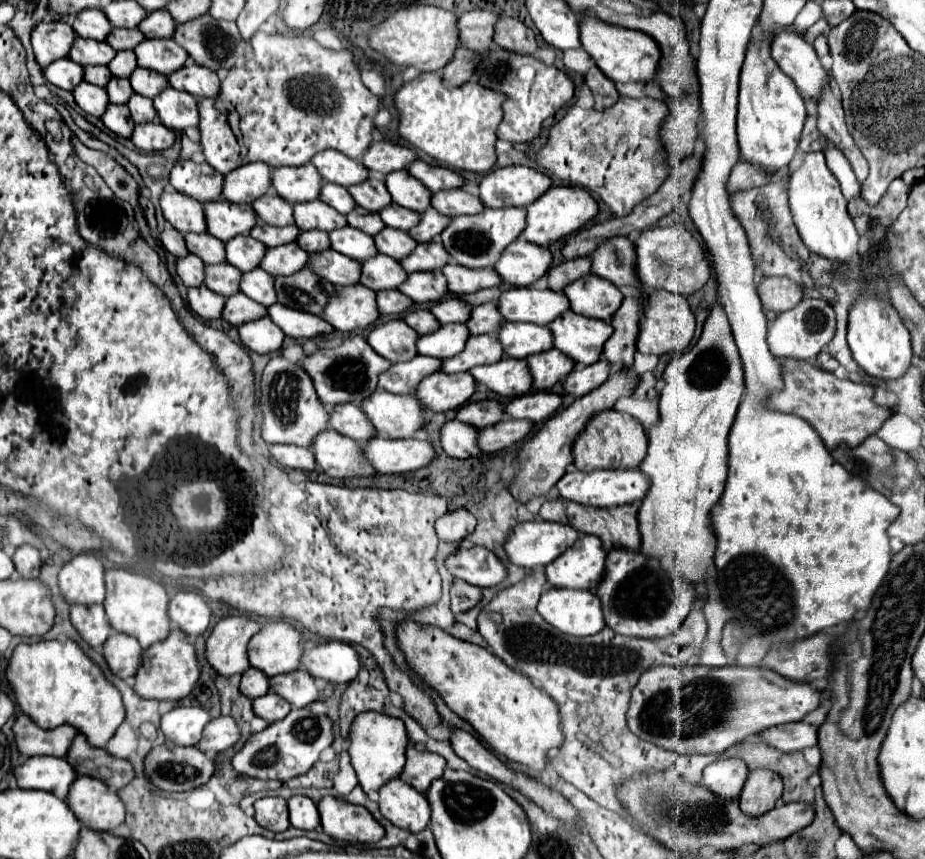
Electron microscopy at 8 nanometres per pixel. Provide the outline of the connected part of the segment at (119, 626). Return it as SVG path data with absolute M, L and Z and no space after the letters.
M109 569L105 585L107 585L107 595L103 605L107 619L115 631L139 639L139 643L145 649L151 647L153 643L163 641L171 633L171 619L167 613L169 597L165 587L157 579L125 569Z

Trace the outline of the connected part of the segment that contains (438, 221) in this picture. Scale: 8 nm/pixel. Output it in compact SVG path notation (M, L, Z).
M427 209L425 213L421 213L421 219L415 227L411 227L407 233L417 241L417 243L425 243L425 241L431 241L433 237L437 237L443 229L443 225L447 225L447 217L443 217L441 213L437 213L435 209Z

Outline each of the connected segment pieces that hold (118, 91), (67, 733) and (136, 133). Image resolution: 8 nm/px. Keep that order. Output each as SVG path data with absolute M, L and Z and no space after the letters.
M111 77L111 81L107 83L105 87L107 95L109 95L109 101L111 103L127 103L127 97L131 95L131 83L129 79L119 79L119 77Z
M19 715L15 725L15 741L25 757L33 755L53 755L53 757L67 757L69 747L79 733L71 725L61 725L55 729L41 729L37 723L33 723L27 715Z
M149 121L149 123L135 125L131 141L141 151L161 151L173 145L175 135L171 129L167 129L159 121Z

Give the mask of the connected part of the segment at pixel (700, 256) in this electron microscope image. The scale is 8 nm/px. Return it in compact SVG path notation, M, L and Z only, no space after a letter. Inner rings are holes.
M683 225L647 229L635 241L635 271L637 277L653 289L667 289L683 297L701 289L709 279L709 261L703 243L699 243Z

